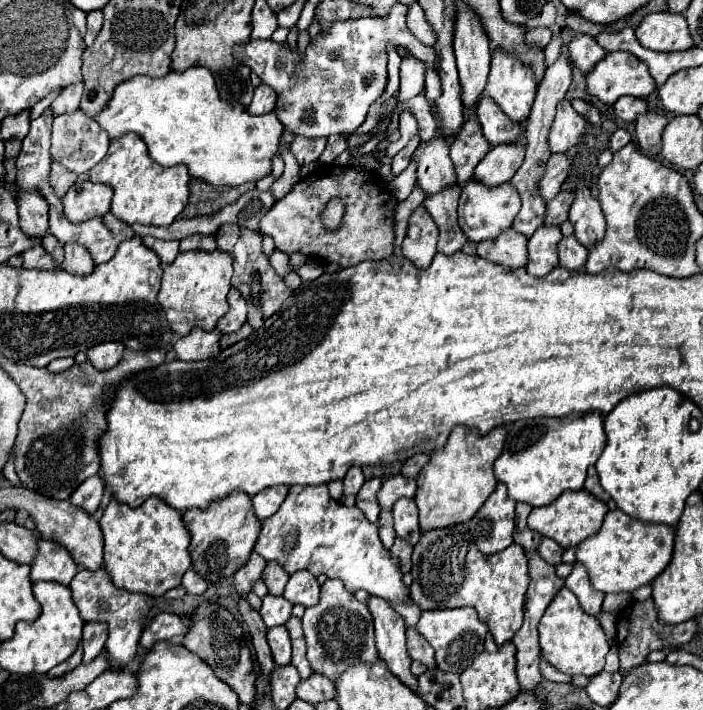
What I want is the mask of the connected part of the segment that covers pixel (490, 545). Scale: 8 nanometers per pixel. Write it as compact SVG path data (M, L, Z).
M498 482L496 490L470 520L470 534L482 554L496 554L514 542L514 508L516 500L510 500L506 494L506 486Z

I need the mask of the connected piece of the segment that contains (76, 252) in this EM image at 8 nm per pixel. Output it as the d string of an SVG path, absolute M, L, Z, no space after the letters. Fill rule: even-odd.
M66 244L64 250L66 250L66 256L64 256L64 262L60 268L64 268L70 274L76 274L76 276L92 274L94 262L90 258L90 252L86 252L86 248L82 248L78 244Z

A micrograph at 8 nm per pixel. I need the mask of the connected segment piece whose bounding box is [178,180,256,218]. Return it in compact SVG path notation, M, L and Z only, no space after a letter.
M190 180L190 202L178 218L212 216L224 206L234 204L244 192L252 190L254 186L256 184L244 184L242 188L210 188L210 184L202 184L202 180Z

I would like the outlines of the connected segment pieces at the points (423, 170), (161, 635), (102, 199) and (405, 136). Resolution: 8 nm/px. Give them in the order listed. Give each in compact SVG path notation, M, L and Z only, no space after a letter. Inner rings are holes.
M434 138L428 144L420 144L412 156L412 160L418 162L418 184L426 194L436 194L456 184L448 148L444 138Z
M158 614L142 632L140 638L140 646L144 648L152 648L156 642L162 640L172 640L176 638L184 638L188 632L188 626L184 624L184 620L176 614Z
M78 180L64 196L64 214L70 222L86 222L96 216L104 216L110 210L112 188L108 184L96 184L90 180Z
M402 112L402 116L400 116L400 138L386 148L388 158L394 158L396 152L402 150L402 148L408 144L408 140L410 140L412 136L416 136L416 134L418 134L418 124L416 124L416 120L412 118L412 114Z

